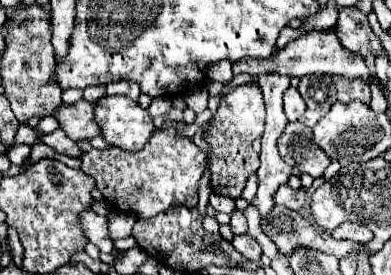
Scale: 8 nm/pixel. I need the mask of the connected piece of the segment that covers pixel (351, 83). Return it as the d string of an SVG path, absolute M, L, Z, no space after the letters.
M332 76L334 86L338 90L336 98L338 102L350 102L350 100L360 100L364 104L370 104L370 86L364 80L350 80L344 76Z

